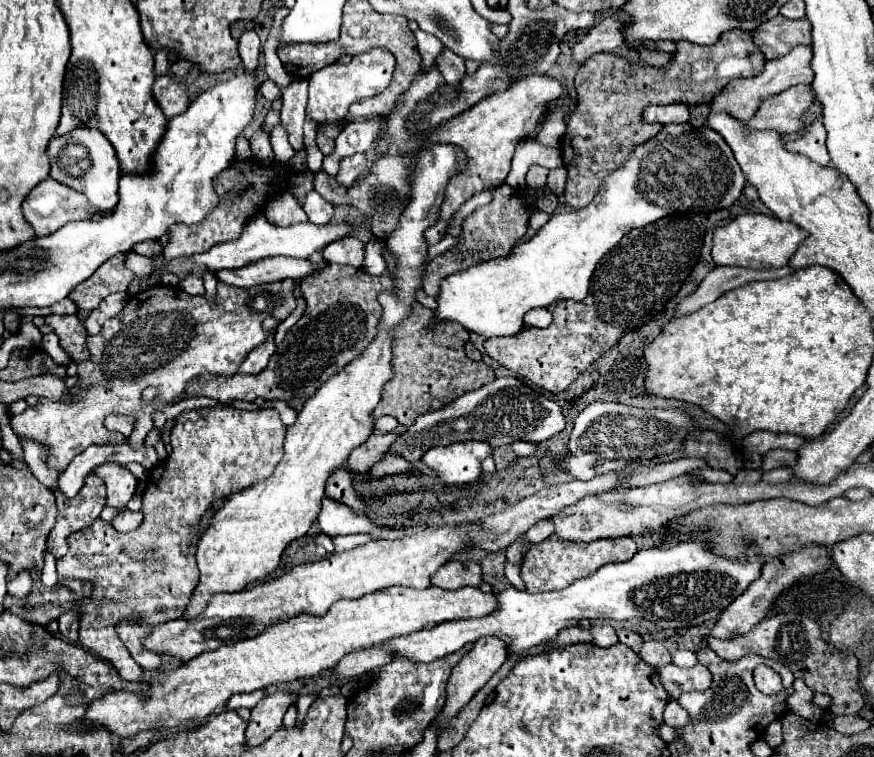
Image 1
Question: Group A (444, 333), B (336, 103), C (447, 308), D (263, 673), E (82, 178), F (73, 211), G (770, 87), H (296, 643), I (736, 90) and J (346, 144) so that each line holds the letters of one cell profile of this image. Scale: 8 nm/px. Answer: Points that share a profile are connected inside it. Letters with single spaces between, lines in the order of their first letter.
A
B
C
D H
E
F
G I
J

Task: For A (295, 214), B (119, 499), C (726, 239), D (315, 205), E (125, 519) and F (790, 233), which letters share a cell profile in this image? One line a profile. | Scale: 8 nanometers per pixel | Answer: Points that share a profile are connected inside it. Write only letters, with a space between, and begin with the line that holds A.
A
B
C F
D
E

